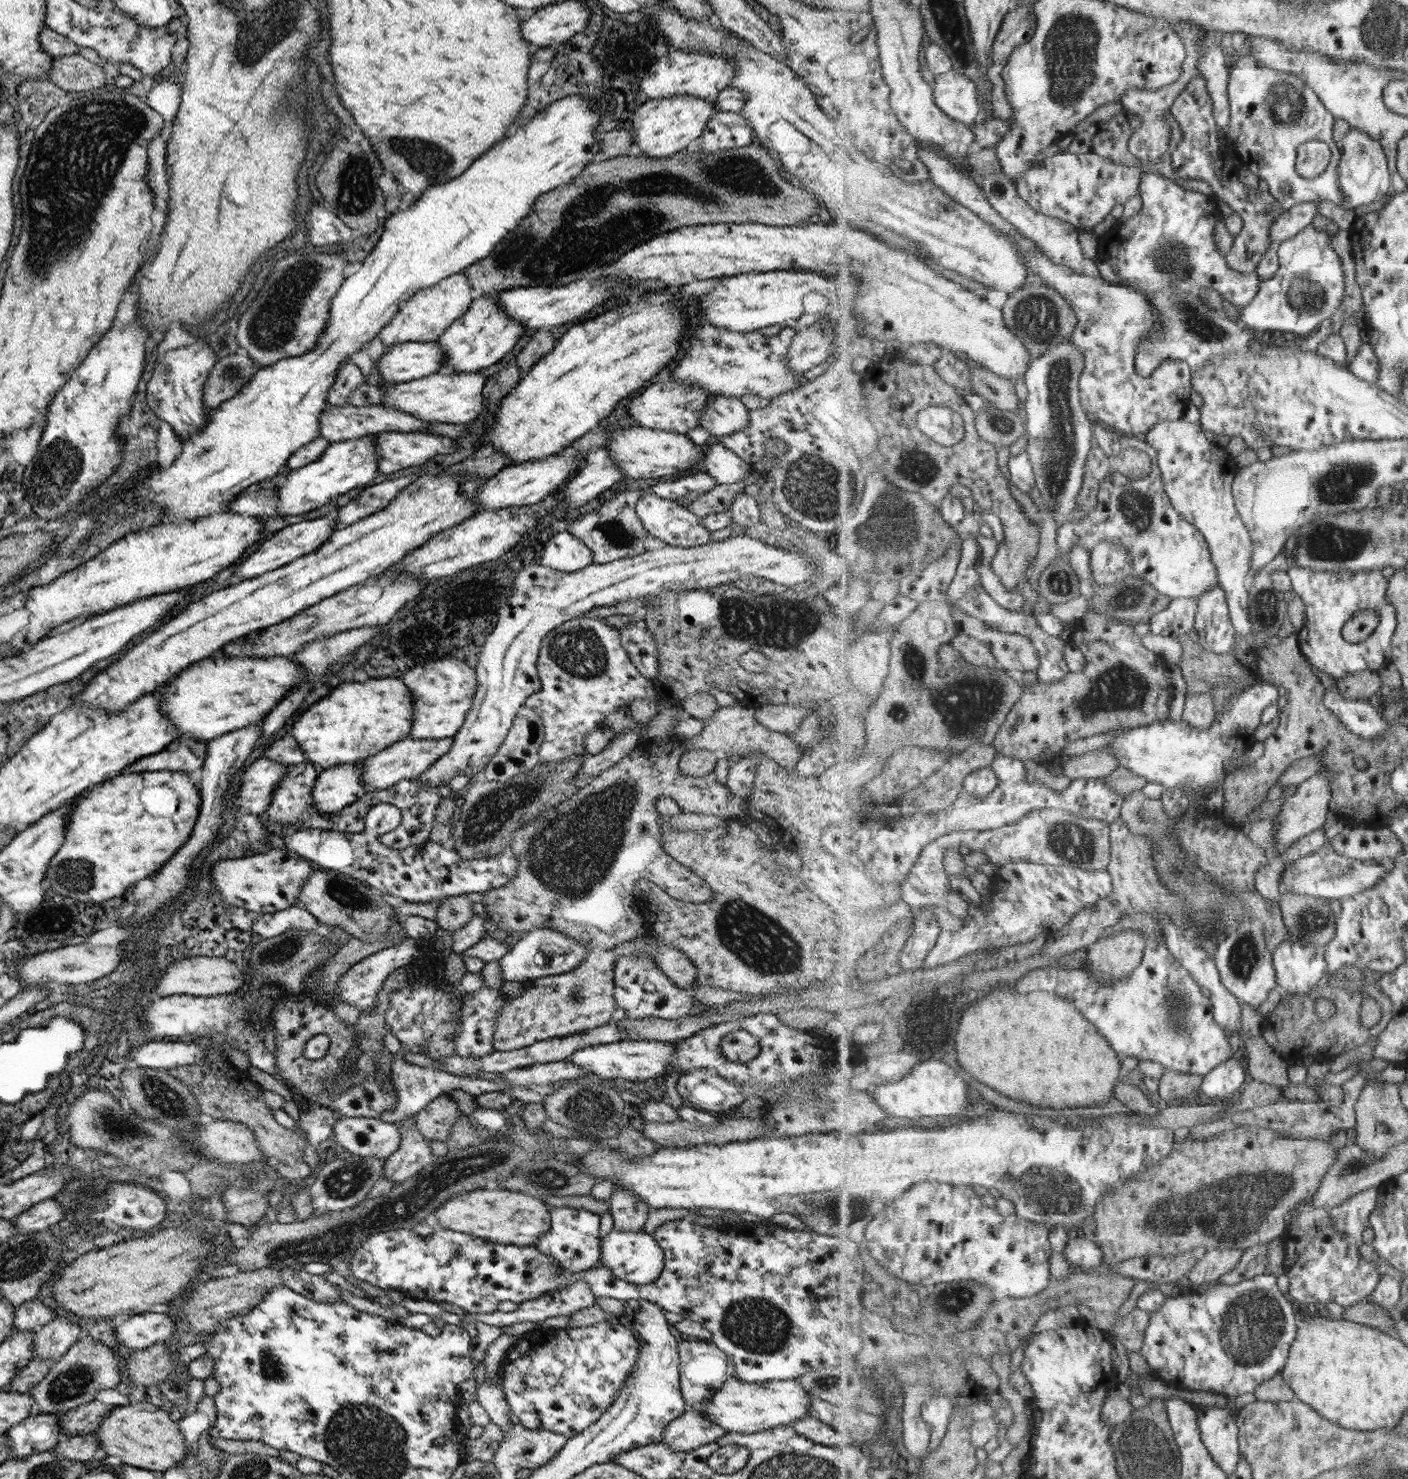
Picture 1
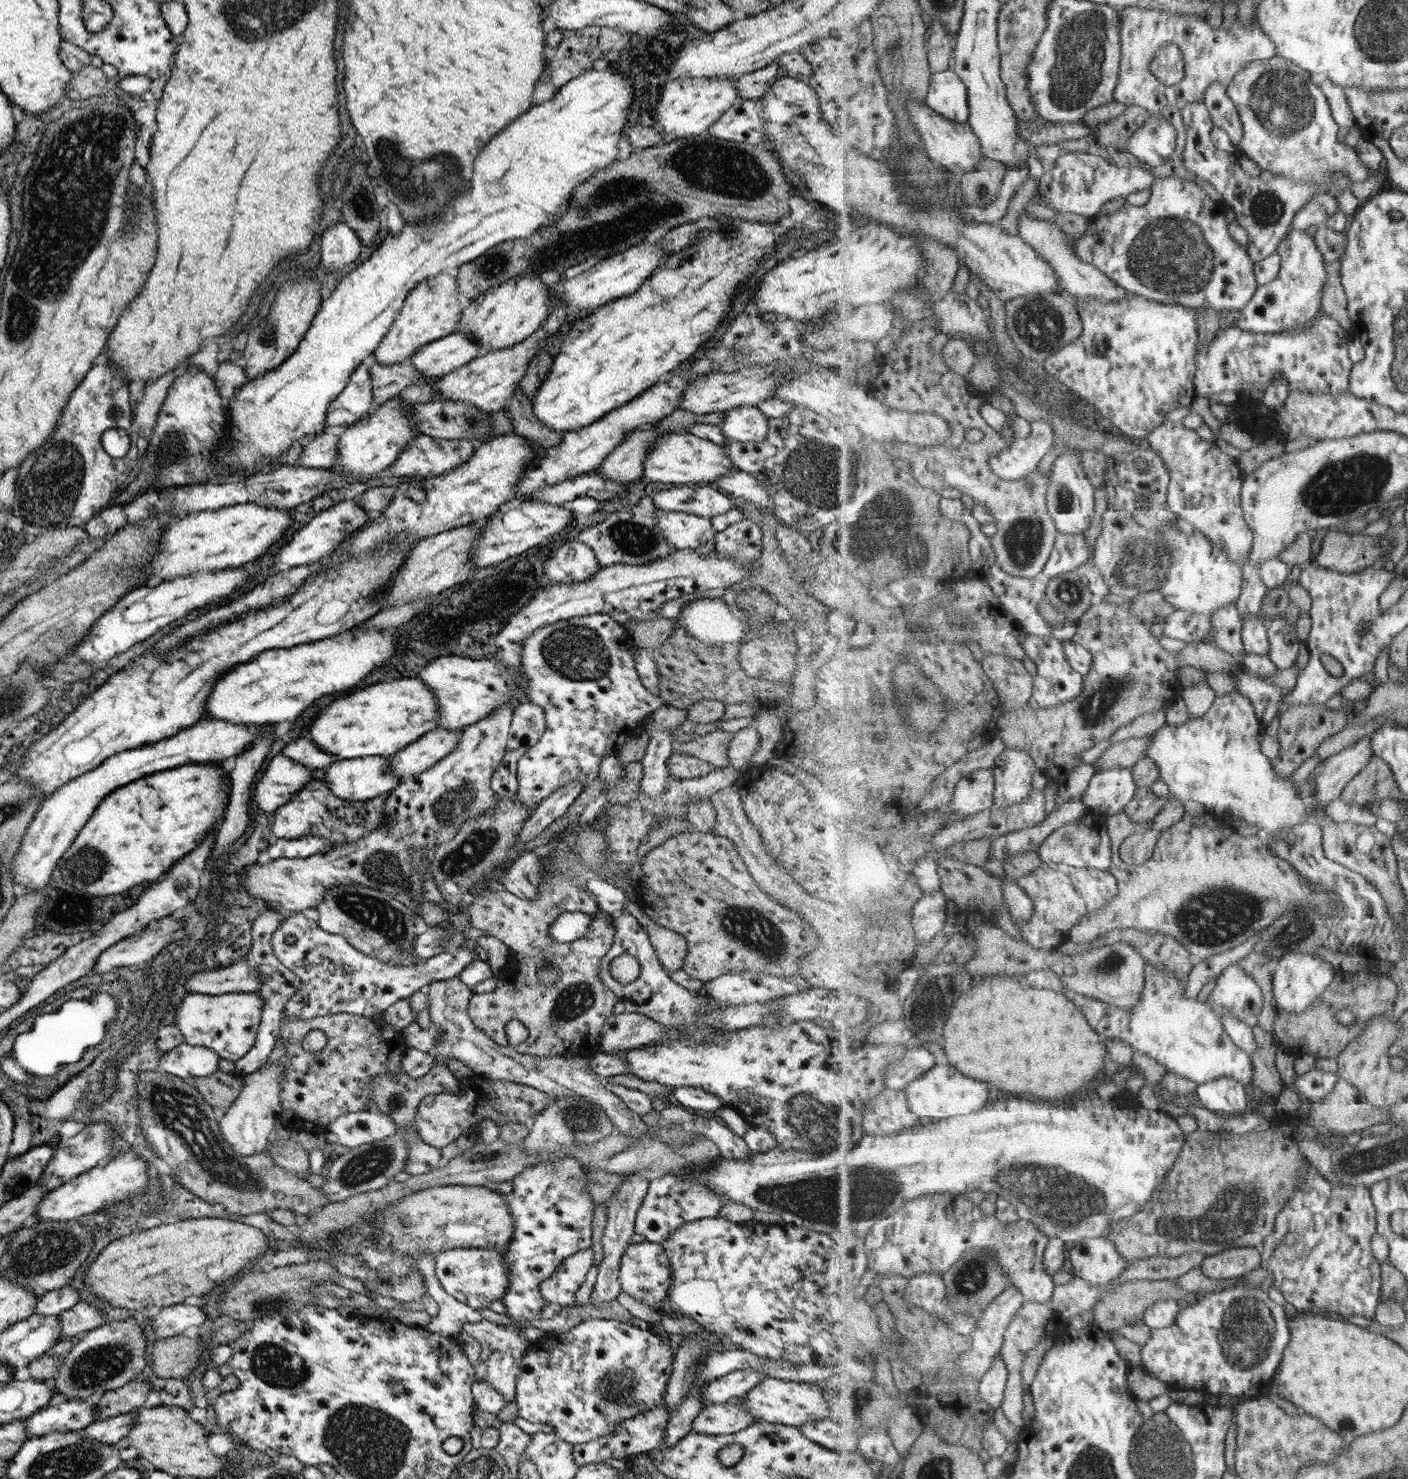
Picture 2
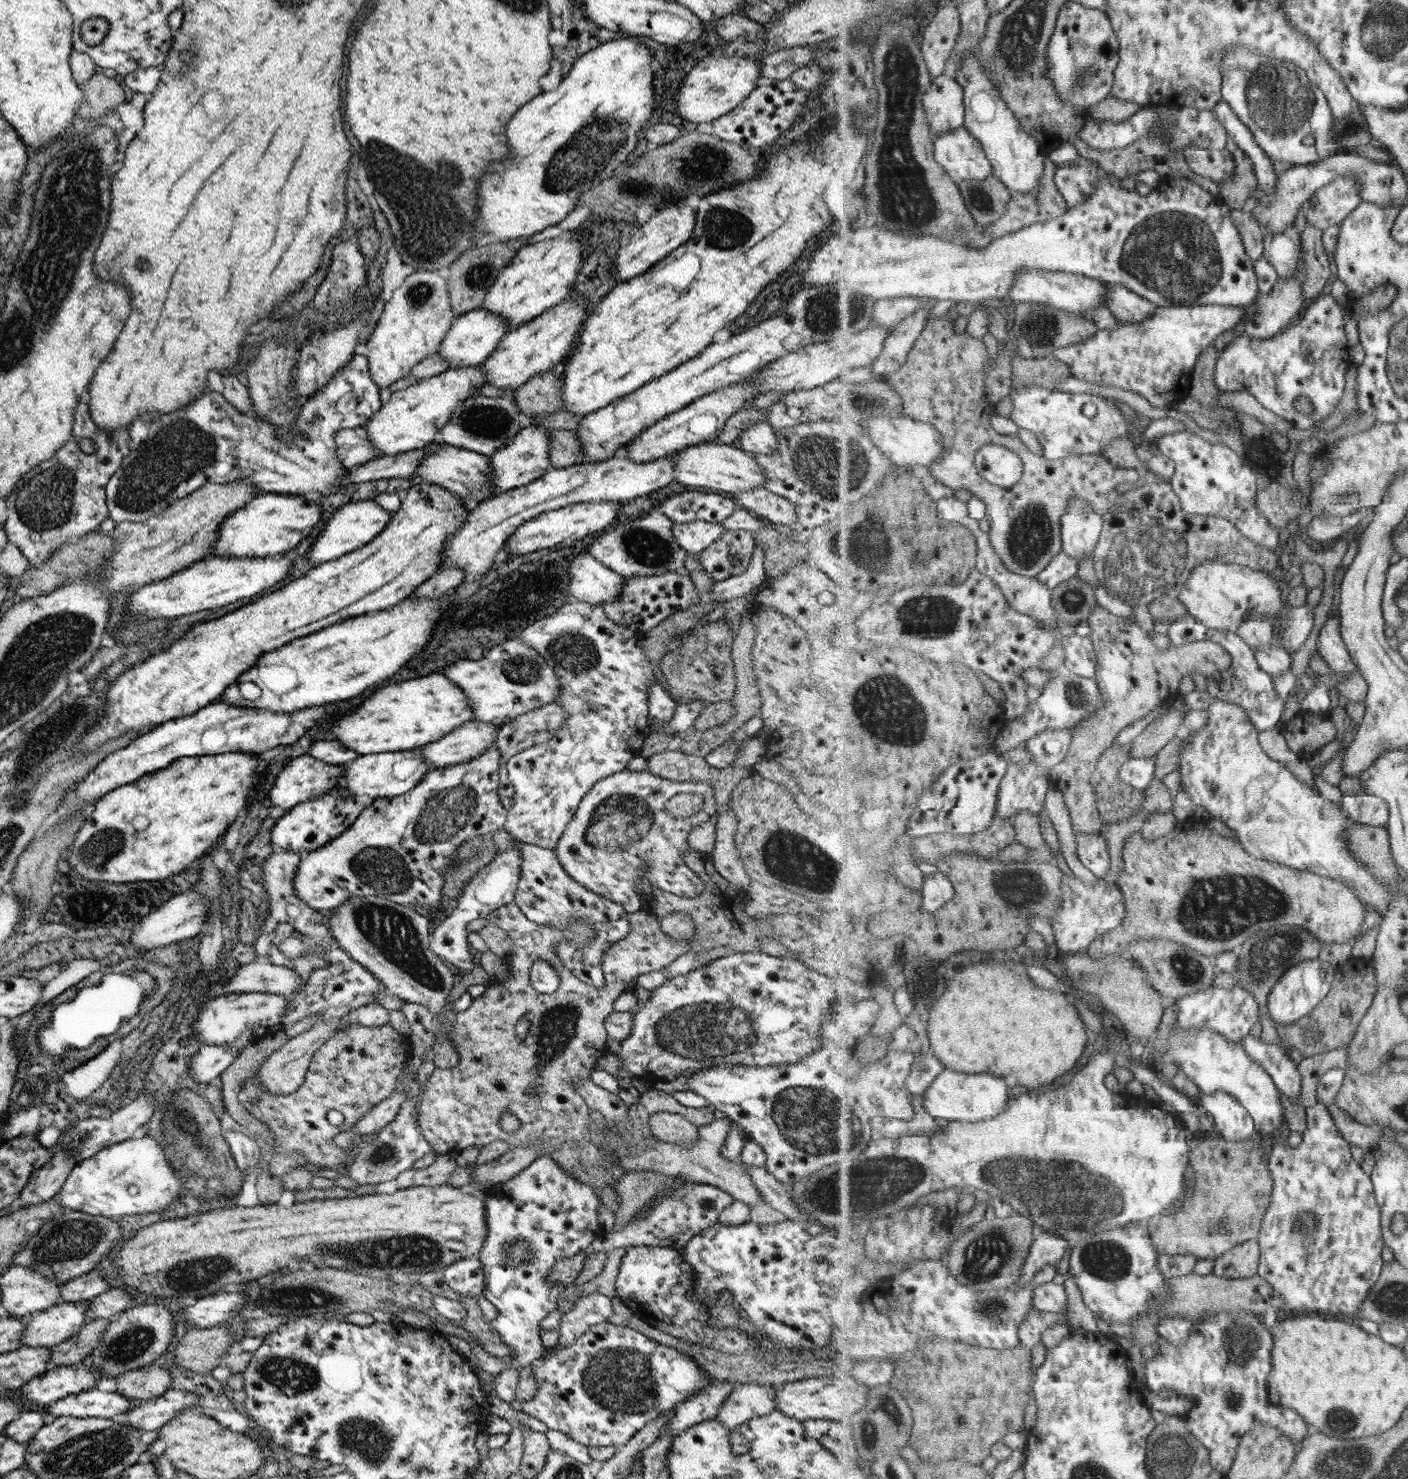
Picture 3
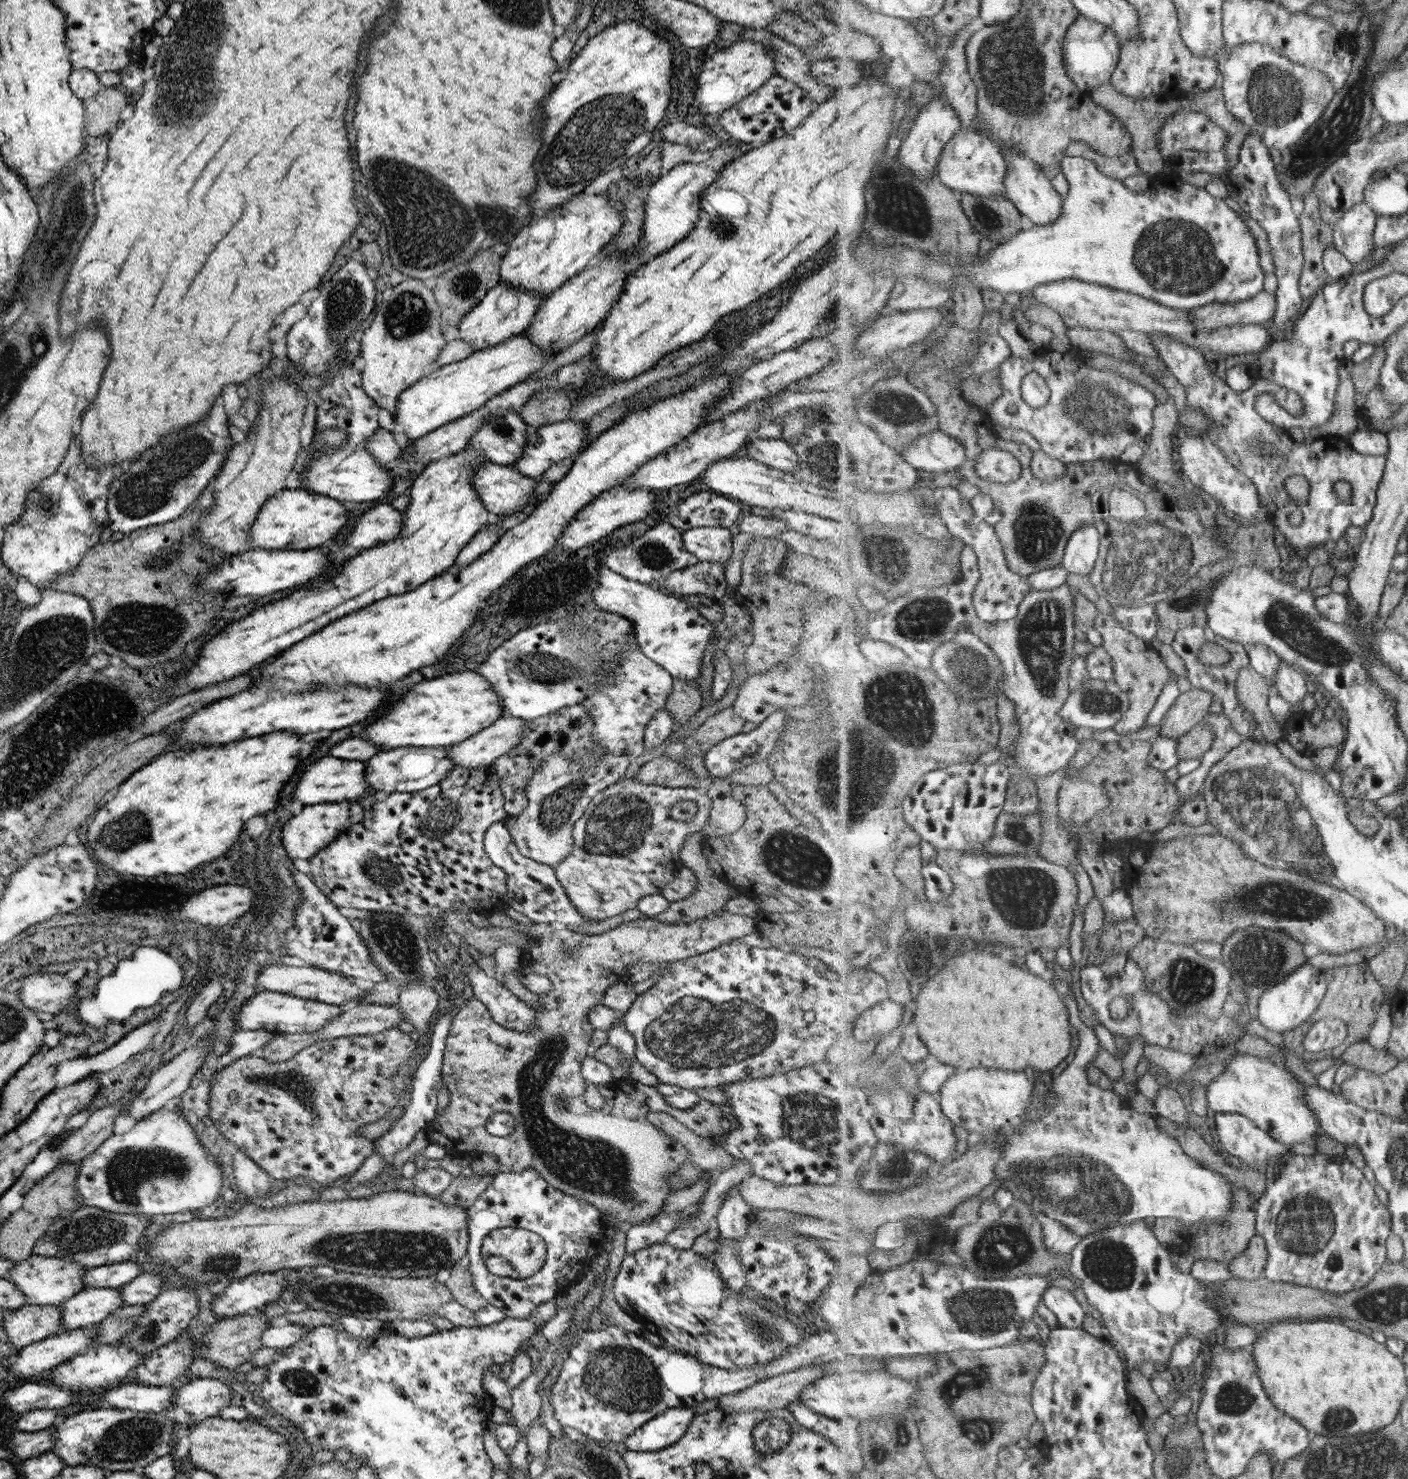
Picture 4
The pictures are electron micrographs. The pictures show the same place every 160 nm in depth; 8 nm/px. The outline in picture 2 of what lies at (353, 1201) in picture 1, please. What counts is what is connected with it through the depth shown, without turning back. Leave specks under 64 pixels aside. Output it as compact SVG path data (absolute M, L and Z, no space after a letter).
M396 1128L394 1133L375 1142L363 1143L349 1149L347 1153L331 1160L324 1169L325 1182L319 1192L327 1195L329 1203L339 1202L352 1197L354 1194L377 1190L387 1185L403 1170L404 1160L407 1158L407 1148L402 1132Z

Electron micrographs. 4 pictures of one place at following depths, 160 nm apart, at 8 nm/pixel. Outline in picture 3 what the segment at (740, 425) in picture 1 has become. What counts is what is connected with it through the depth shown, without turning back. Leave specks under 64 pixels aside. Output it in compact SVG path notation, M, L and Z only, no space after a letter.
M767 422L755 423L739 431L735 445L750 455L773 455L776 446L774 430Z

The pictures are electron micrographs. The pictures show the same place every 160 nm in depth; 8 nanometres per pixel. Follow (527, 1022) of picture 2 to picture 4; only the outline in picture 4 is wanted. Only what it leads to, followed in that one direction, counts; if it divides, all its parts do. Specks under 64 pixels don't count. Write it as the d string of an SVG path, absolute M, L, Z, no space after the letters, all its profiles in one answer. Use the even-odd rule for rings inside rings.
M738 896L727 900L720 912L709 913L703 919L697 919L689 924L681 925L678 922L677 925L668 925L652 919L637 919L593 936L560 931L556 925L533 923L531 926L523 926L516 922L511 930L521 932L523 935L524 953L520 967L523 983L531 972L542 974L552 982L552 990L537 995L539 1006L533 1009L536 1024L526 1032L503 1029L482 1007L482 1003L470 993L458 1003L458 1011L451 1020L445 1038L440 1073L444 1086L449 1090L449 1104L471 1106L445 1107L441 1115L435 1114L427 1123L429 1141L443 1148L448 1155L466 1156L482 1153L495 1157L501 1170L506 1172L534 1168L553 1188L575 1197L575 1200L585 1200L587 1204L601 1212L604 1218L610 1214L624 1227L650 1222L660 1214L660 1210L666 1204L666 1198L673 1191L668 1187L670 1174L688 1162L689 1154L679 1142L675 1142L674 1138L653 1126L646 1119L646 1112L665 1112L697 1136L715 1144L723 1137L720 1120L726 1109L715 1103L695 1103L694 1107L679 1110L669 1106L654 1087L639 1084L630 1078L611 1081L609 1087L614 1095L603 1099L600 1108L587 1107L583 1101L585 1080L580 1073L580 1062L583 1057L592 1056L588 1054L591 1027L586 1020L587 1012L595 1006L602 1005L605 988L623 979L626 970L632 964L681 960L755 933L759 925L758 913L755 902L744 896ZM558 945L568 946L573 951L573 957L566 960L563 954L558 952ZM495 1112L511 1114L514 1120L511 1134L496 1137L485 1131L485 1120Z

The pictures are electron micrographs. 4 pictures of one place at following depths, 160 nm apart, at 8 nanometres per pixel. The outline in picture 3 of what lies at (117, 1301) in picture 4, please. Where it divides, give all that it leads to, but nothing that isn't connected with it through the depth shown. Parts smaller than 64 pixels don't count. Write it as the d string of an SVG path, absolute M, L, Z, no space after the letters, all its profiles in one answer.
M84 1300L55 1303L27 1316L26 1329L17 1338L21 1347L53 1348L77 1333L86 1322L89 1305Z

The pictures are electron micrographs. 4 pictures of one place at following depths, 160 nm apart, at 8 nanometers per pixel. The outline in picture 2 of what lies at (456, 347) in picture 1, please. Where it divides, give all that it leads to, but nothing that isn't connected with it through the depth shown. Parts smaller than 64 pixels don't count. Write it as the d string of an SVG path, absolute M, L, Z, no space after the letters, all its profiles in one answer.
M519 275L503 281L499 286L488 288L471 300L460 314L457 330L469 333L478 342L482 352L509 348L542 326L550 310L548 304L550 292L539 275Z

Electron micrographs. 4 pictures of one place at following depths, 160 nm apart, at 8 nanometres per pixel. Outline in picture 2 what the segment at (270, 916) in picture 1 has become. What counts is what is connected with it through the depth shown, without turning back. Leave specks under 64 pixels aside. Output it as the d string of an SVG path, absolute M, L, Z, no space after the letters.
M290 914L273 931L270 946L276 960L300 980L297 990L285 1002L282 1014L289 1019L303 1021L340 1012L370 1018L374 1012L384 1011L397 1000L411 997L413 992L427 986L432 980L456 977L466 964L479 960L474 949L459 947L443 950L415 966L399 967L371 959L351 949L341 936L328 934L315 922Z

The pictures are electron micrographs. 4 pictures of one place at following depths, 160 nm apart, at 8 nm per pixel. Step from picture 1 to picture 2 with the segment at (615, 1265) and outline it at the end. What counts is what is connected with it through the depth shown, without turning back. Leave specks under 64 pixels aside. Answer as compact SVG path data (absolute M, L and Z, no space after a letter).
M642 1241L629 1245L623 1256L620 1256L618 1266L618 1281L621 1292L629 1294L661 1314L671 1314L672 1310L665 1304L668 1283L671 1278L670 1264L664 1257L664 1248L655 1242Z

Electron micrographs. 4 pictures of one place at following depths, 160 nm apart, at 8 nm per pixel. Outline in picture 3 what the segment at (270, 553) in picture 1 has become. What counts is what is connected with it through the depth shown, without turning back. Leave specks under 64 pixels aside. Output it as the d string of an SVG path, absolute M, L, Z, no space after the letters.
M361 499L355 502L345 501L341 507L333 510L333 514L329 516L321 533L317 535L315 543L309 549L308 561L313 566L339 558L346 555L348 552L361 548L370 540L373 540L381 530L384 530L389 521L390 514L385 512L383 507L380 507L372 499Z

